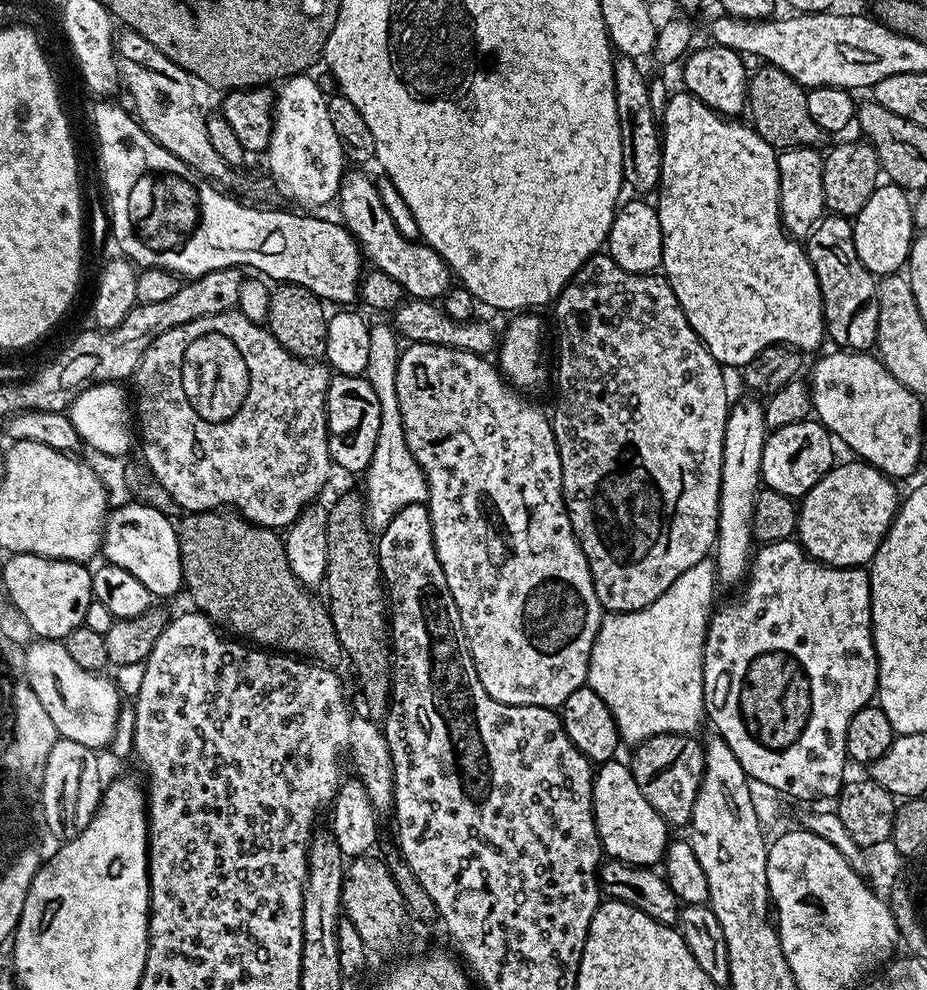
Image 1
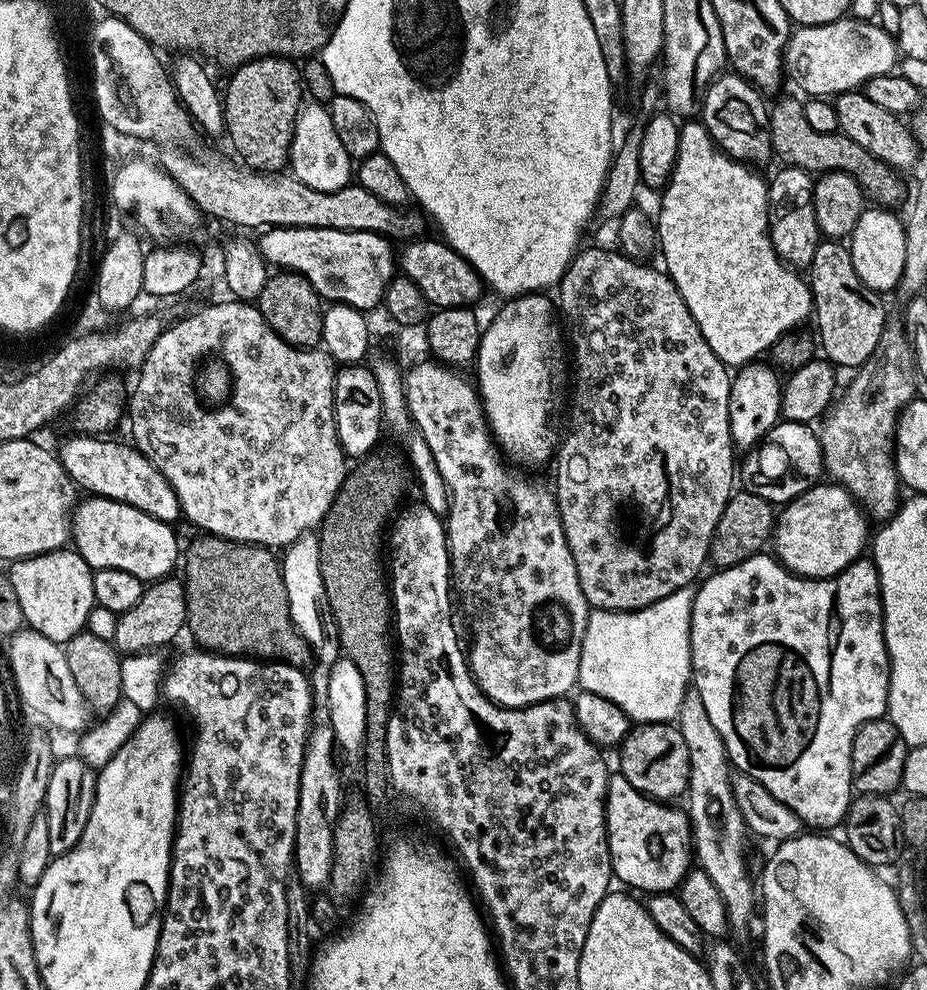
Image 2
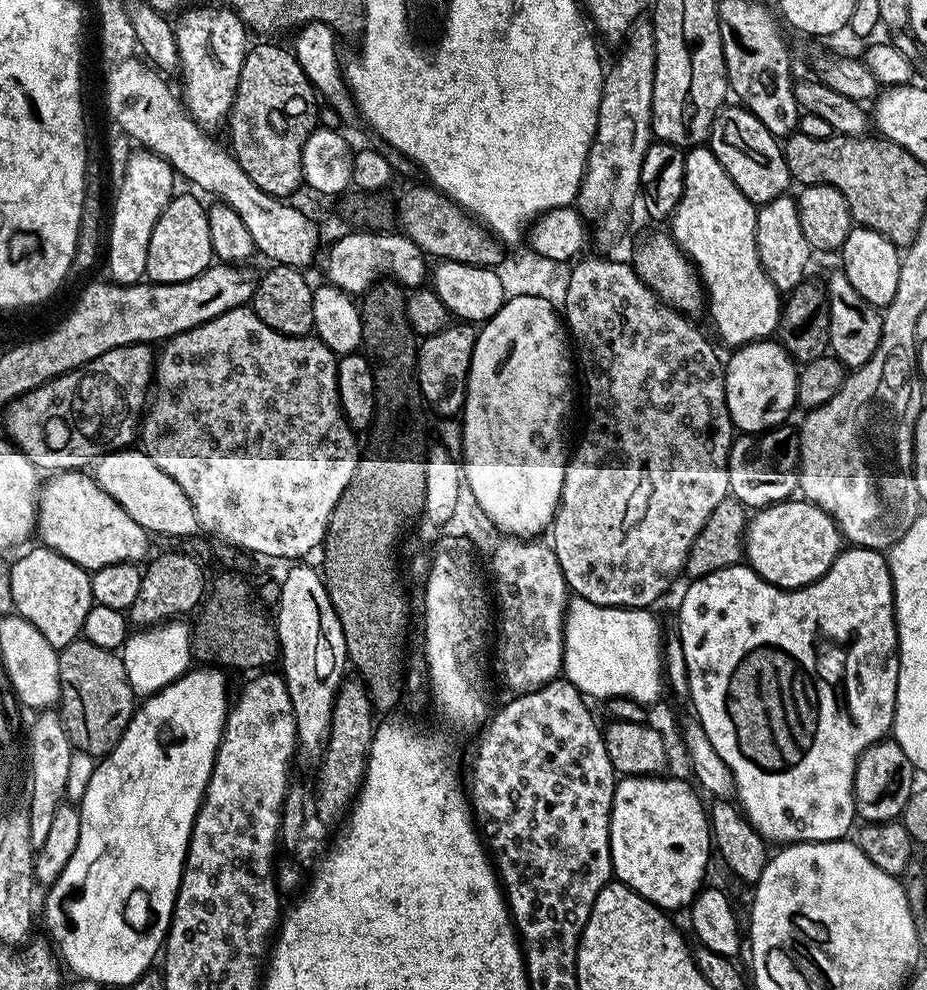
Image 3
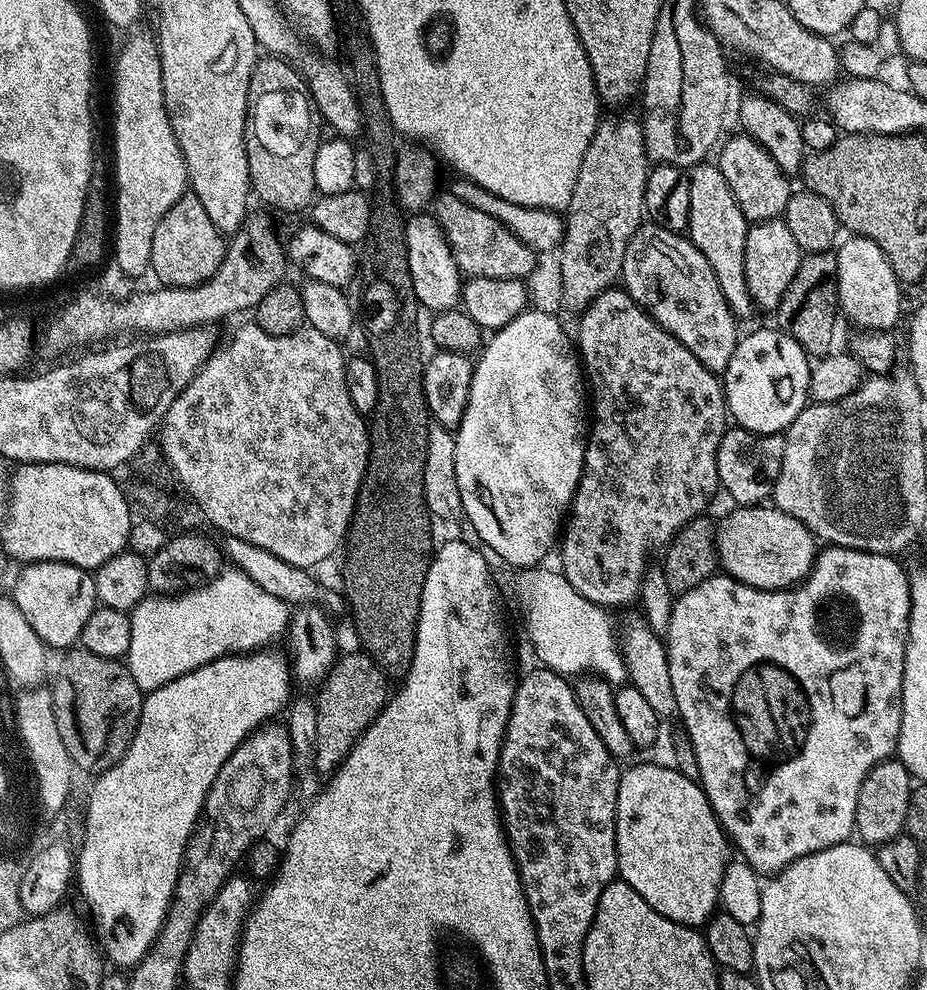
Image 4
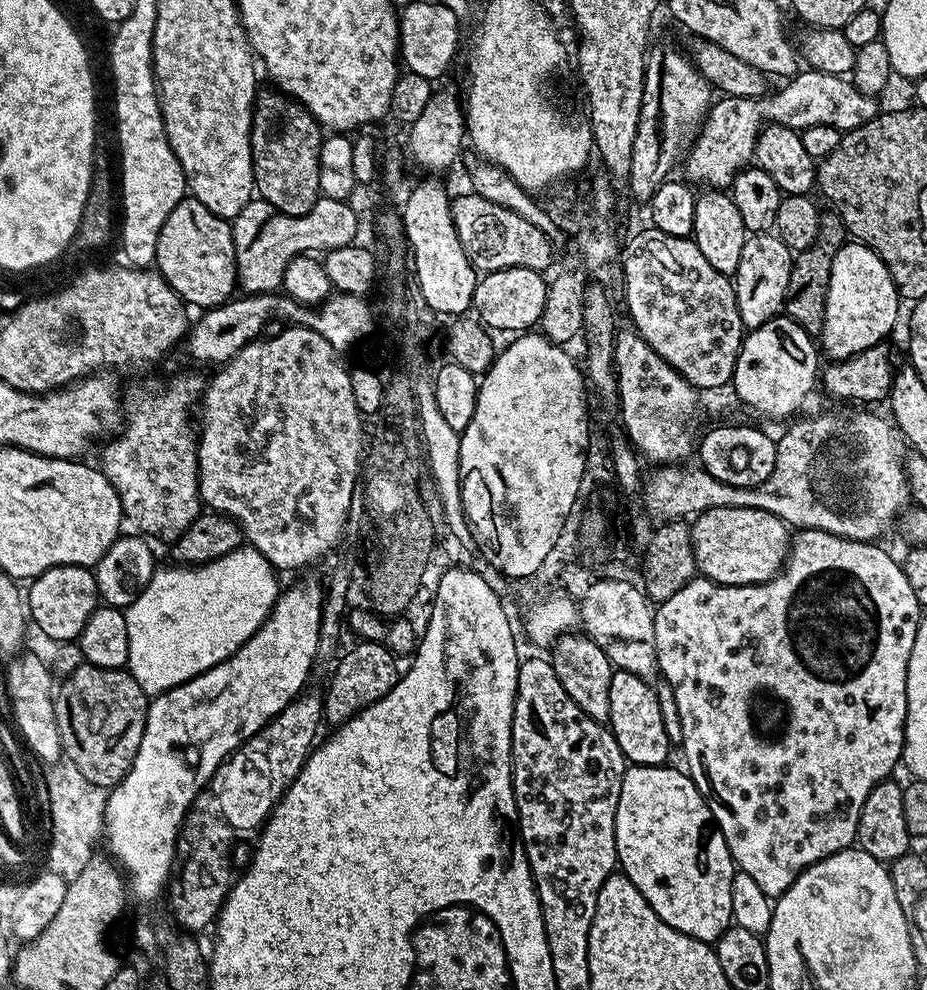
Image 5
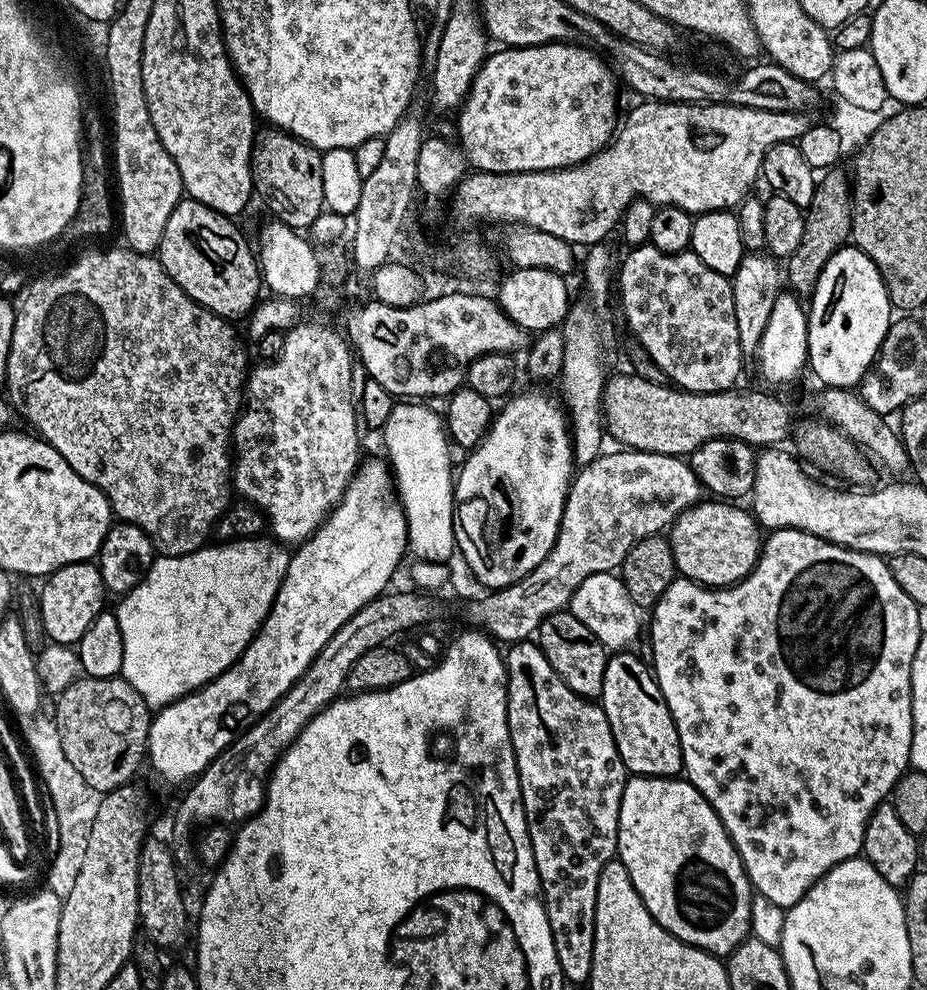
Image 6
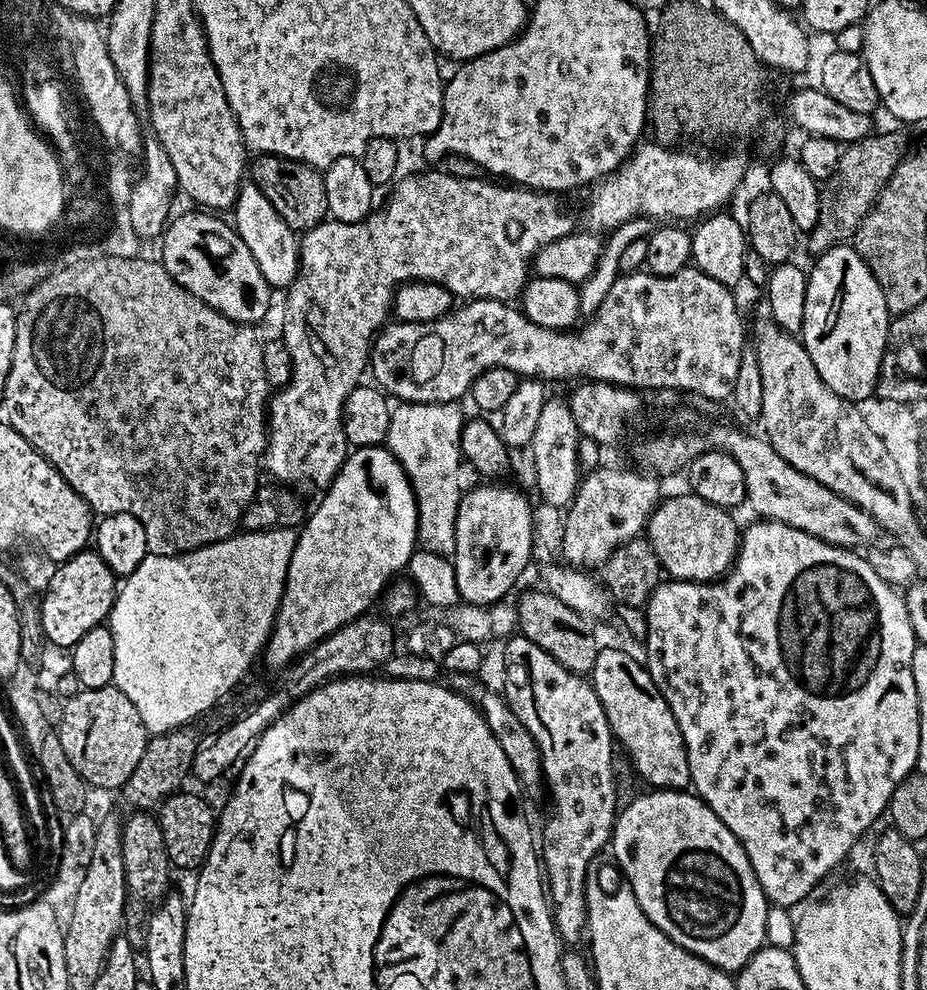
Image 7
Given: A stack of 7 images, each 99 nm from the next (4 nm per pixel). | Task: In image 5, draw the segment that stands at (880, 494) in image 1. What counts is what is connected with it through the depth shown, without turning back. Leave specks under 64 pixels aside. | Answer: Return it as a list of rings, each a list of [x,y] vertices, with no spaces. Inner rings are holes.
[[[715,508],[691,521],[696,571],[715,584],[765,584],[788,558],[790,528],[774,514],[757,508]]]

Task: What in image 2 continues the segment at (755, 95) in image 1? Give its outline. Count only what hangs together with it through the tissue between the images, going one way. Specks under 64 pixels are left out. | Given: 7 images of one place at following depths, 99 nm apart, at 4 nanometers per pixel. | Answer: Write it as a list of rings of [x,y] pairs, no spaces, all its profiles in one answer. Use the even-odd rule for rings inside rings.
[[[780,100],[770,108],[768,129],[772,139],[772,151],[775,159],[783,162],[789,168],[804,168],[813,174],[826,172],[848,172],[852,175],[869,201],[880,206],[896,206],[904,196],[904,184],[901,173],[890,167],[886,162],[874,158],[858,142],[854,142],[849,136],[837,130],[835,132],[823,132],[813,130],[810,122],[806,122],[803,103],[796,100]]]

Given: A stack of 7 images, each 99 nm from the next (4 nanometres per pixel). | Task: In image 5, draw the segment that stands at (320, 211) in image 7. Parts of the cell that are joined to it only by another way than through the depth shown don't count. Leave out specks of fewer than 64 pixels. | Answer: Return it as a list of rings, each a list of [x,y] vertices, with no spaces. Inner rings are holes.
[[[283,94],[275,95],[261,95],[252,109],[252,179],[259,199],[270,203],[284,215],[300,216],[306,214],[321,197],[318,166],[322,128],[295,100]]]

